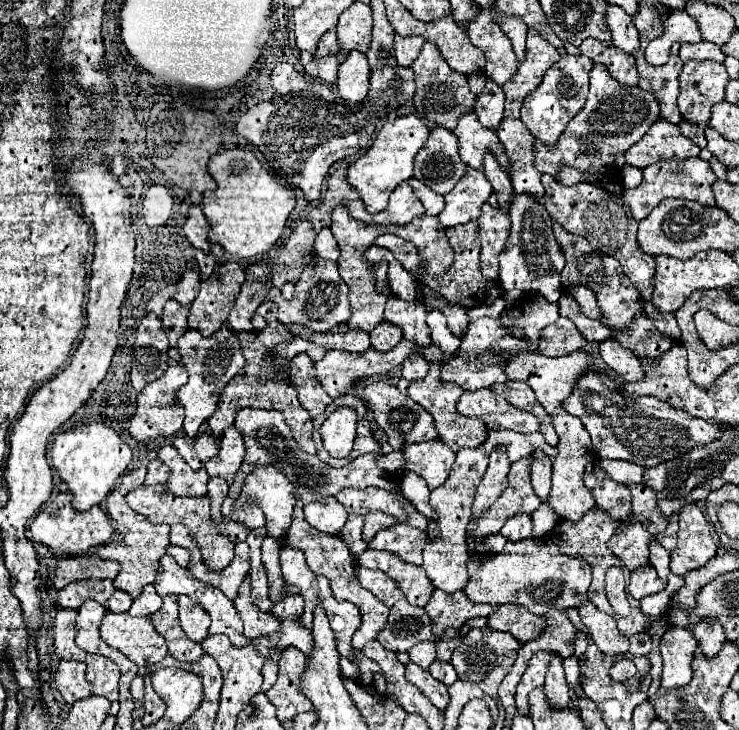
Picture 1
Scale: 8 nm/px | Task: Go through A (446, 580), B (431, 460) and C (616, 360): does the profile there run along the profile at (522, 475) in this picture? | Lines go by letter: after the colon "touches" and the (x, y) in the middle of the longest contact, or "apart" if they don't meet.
A: touches (467, 535)
B: apart
C: apart

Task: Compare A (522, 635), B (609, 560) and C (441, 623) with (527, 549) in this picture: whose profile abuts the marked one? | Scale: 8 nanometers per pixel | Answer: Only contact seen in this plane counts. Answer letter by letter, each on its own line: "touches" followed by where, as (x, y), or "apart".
A: touches (524, 607)
B: touches (575, 558)
C: touches (478, 602)

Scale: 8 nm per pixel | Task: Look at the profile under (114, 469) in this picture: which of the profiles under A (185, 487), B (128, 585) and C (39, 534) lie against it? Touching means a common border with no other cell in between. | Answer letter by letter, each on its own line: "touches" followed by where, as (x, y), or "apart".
A: apart
B: touches (113, 487)
C: touches (80, 510)

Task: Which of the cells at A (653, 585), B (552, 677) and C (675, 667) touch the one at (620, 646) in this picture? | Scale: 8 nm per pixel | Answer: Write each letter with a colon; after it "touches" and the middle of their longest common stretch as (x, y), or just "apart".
A: apart
B: apart
C: apart

